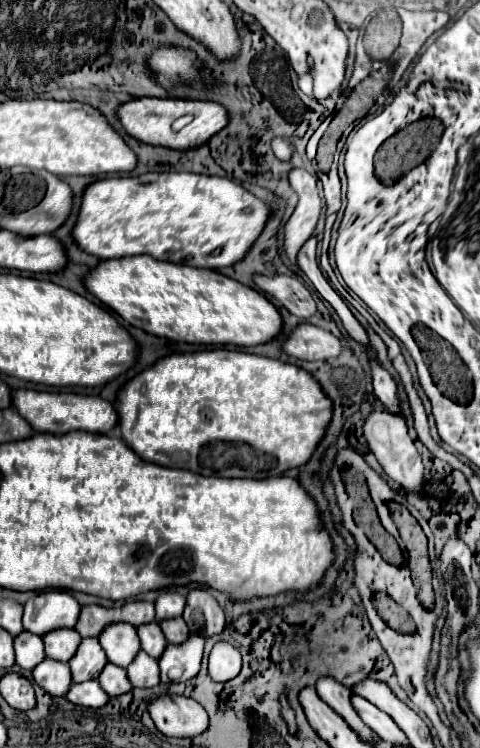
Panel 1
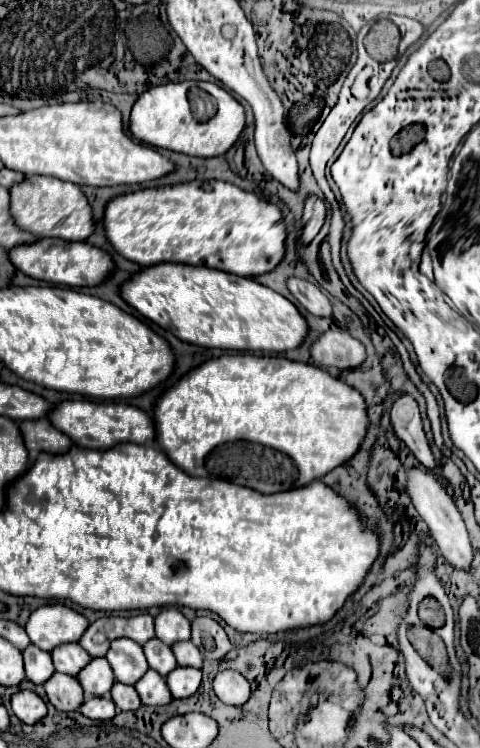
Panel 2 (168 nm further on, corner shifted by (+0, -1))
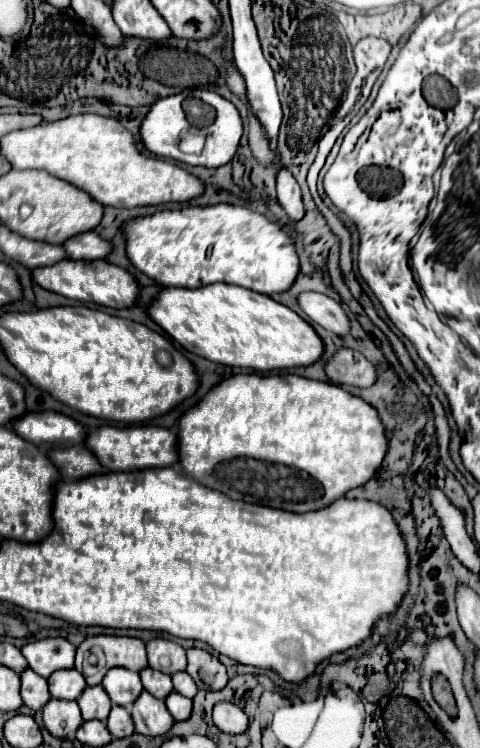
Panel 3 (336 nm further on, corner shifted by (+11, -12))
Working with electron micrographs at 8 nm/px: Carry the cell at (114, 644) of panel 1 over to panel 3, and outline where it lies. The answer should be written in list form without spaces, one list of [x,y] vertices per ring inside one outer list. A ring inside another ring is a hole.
[[[110,668],[102,680],[102,686],[108,692],[110,700],[124,708],[128,708],[142,692],[138,672],[132,672],[128,668]]]

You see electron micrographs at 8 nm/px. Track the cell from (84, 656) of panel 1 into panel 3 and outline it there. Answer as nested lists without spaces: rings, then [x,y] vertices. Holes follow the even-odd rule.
[[[100,684],[98,686],[86,686],[76,702],[82,710],[84,720],[94,720],[96,718],[96,720],[104,722],[110,708],[112,708],[112,702],[108,700],[108,694],[104,692],[104,688]]]

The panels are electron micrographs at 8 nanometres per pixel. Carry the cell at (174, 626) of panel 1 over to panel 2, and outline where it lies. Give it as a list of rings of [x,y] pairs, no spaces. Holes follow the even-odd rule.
[[[191,641],[173,645],[173,653],[175,653],[177,663],[181,667],[195,667],[195,669],[201,669],[203,667],[203,657],[201,657],[199,649]]]

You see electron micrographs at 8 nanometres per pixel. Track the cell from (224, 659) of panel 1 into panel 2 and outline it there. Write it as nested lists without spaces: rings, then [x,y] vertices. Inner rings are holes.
[[[221,671],[213,681],[213,689],[225,705],[233,705],[233,707],[245,705],[251,697],[249,681],[237,671]]]

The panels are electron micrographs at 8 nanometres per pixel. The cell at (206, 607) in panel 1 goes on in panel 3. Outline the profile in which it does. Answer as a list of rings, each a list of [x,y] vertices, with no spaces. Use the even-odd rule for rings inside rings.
[[[190,648],[188,652],[188,674],[196,680],[198,688],[220,690],[228,682],[226,666],[204,648]]]

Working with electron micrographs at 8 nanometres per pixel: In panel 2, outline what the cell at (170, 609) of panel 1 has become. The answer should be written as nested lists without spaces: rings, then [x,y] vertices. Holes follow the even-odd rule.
[[[165,609],[155,617],[155,633],[165,645],[173,647],[179,641],[191,639],[191,623],[177,609]]]

